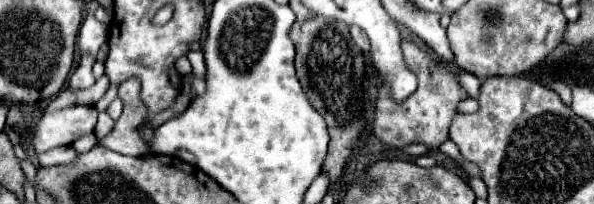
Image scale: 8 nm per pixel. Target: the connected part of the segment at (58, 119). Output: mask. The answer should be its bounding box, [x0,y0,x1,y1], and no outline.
[33,106,97,154]

